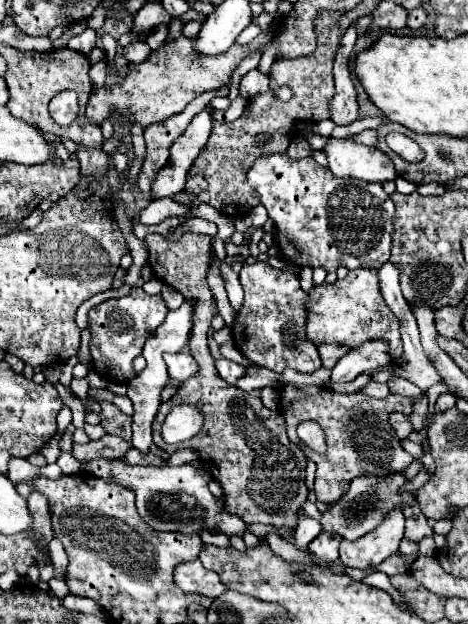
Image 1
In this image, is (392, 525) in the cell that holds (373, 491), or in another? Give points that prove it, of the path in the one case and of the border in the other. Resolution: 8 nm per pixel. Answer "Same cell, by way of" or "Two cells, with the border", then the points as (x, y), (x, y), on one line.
Two cells, with the border (355, 540), (363, 537), (367, 532), (372, 532), (376, 529), (386, 518), (386, 513), (394, 507), (401, 507), (403, 509), (405, 517), (404, 538)

